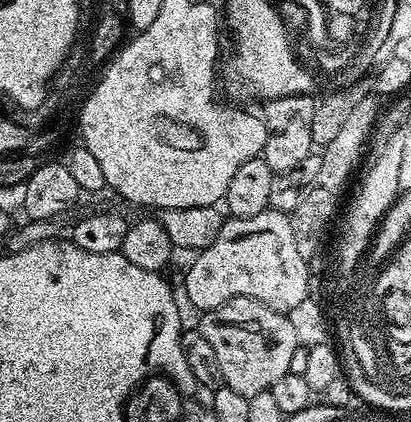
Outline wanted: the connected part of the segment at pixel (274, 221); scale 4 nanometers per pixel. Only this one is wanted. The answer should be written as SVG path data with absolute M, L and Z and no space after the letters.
M266 210L257 213L257 217L241 217L240 219L228 218L223 224L221 233L217 233L217 237L213 241L213 245L209 245L205 250L198 252L194 256L195 259L191 263L191 268L187 271L187 299L196 307L196 312L212 311L217 309L217 305L225 305L225 301L229 301L233 297L253 297L257 301L261 301L265 305L269 305L275 311L288 313L295 305L309 298L309 270L308 260L301 257L300 251L297 250L297 240L293 238L293 225L291 224L291 216L285 211Z

